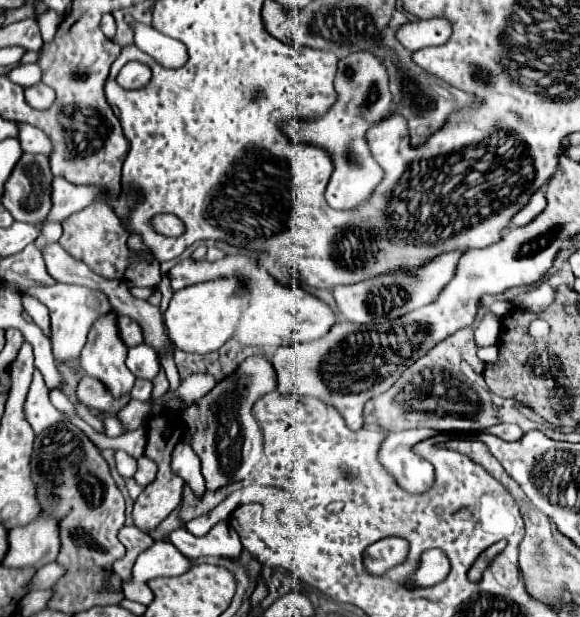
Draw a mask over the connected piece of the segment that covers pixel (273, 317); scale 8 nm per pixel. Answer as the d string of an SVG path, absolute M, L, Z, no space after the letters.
M234 254L216 262L208 262L208 260L196 262L192 258L186 258L170 270L170 284L174 290L182 290L186 286L222 278L222 276L242 278L252 294L252 302L244 310L236 330L238 340L246 346L274 350L278 346L290 346L294 342L308 342L308 340L322 338L322 334L326 334L336 324L336 314L326 302L308 294L302 286L278 284L266 270L260 268L260 264L252 256Z

